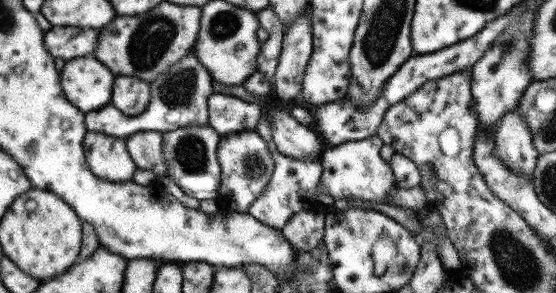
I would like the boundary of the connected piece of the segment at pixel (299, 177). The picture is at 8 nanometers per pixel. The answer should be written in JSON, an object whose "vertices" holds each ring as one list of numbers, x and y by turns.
{"vertices":[[262,110,262,114,257,122,255,132,260,135,260,138,263,138,267,144,267,149,270,151,273,160,273,171,264,190,258,195,258,198,255,198,255,200,251,202,251,205,247,208,247,212,258,222,273,229,281,229,292,214,299,210,312,210,312,204,318,201,315,188,317,188,317,184,319,184,321,164,318,156,316,156,314,160,310,157,290,158,289,156,280,154,270,134,266,110]]}

